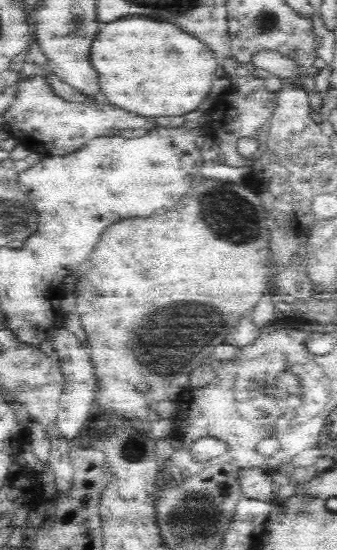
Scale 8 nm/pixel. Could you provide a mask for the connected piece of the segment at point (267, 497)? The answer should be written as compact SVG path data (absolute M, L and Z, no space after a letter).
M250 468L239 472L241 494L250 500L273 502L275 494L272 492L273 471Z

